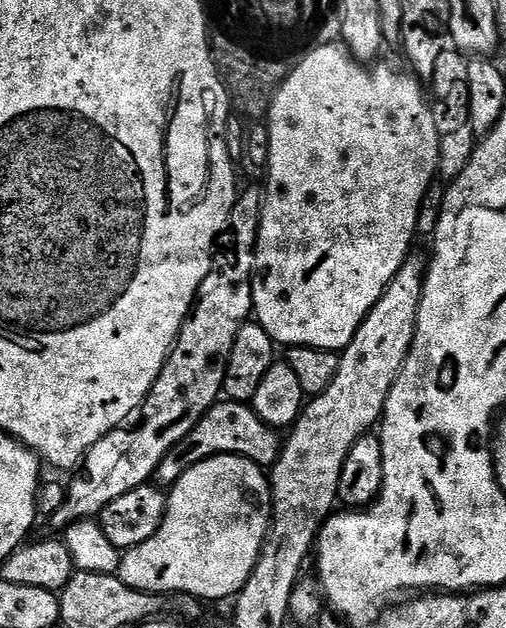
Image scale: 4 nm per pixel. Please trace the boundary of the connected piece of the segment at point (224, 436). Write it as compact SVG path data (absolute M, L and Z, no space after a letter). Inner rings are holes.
M224 399L212 406L212 410L197 423L194 431L186 435L186 439L174 443L174 447L156 468L154 481L157 486L171 487L176 484L177 479L183 477L186 470L223 453L253 461L257 467L271 467L276 464L281 448L281 434L271 429L262 419L258 419L251 404Z

